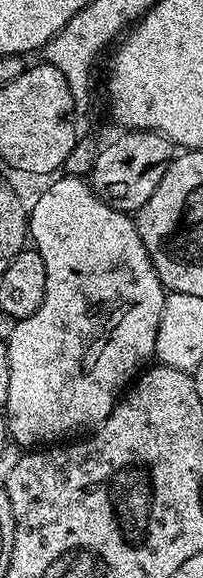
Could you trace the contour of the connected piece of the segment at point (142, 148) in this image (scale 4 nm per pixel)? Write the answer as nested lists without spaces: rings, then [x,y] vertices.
[[[128,130],[120,135],[120,138],[113,139],[107,147],[104,145],[100,149],[89,181],[95,195],[113,208],[138,212],[145,200],[157,192],[157,184],[161,184],[161,178],[165,176],[165,170],[177,150],[165,135],[155,130]]]

